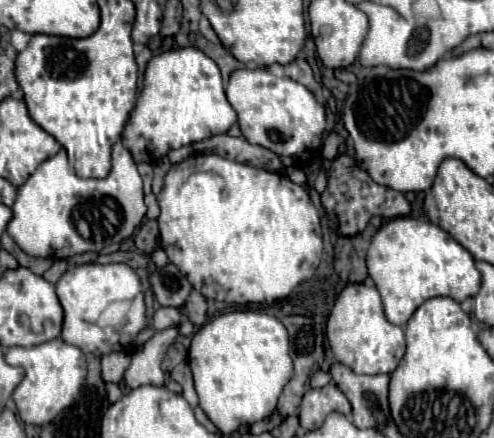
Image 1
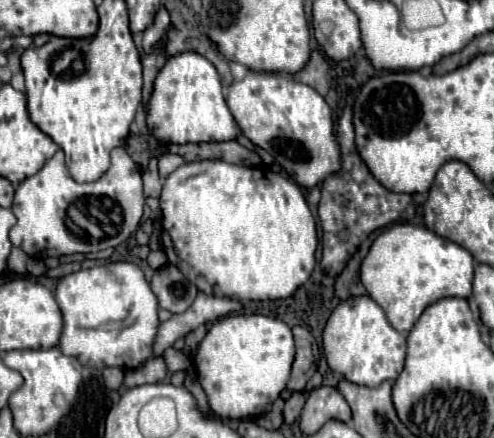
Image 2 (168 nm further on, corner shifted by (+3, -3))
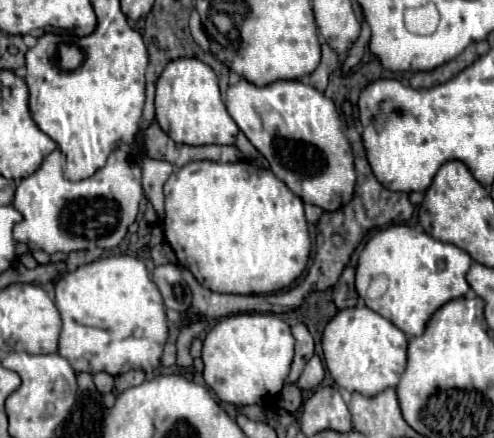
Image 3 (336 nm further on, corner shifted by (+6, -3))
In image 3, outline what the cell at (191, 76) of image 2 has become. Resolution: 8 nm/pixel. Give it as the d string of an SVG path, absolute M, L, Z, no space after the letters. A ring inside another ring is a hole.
M174 59L156 81L156 121L162 131L184 145L234 145L238 125L228 115L214 69L200 59Z

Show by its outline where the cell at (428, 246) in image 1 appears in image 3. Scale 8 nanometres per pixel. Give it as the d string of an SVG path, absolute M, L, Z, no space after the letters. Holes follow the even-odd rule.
M390 225L374 233L362 249L356 267L356 289L372 311L394 323L408 337L414 337L422 335L428 317L440 305L468 293L470 285L466 283L466 273L470 265L472 257L466 251L460 251L456 245L438 241L408 225ZM378 277L384 277L388 287L382 295L372 297L370 285Z

